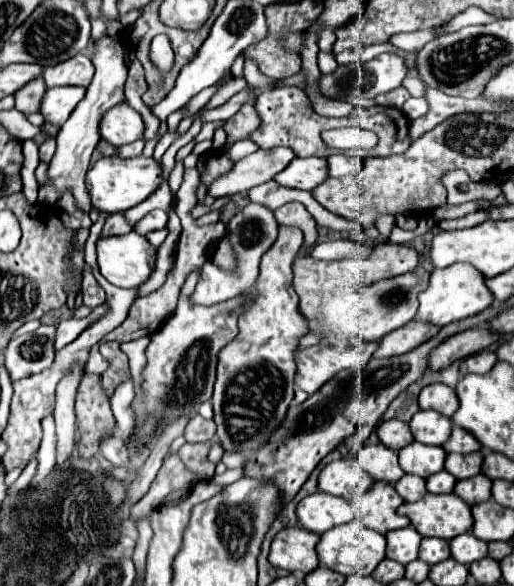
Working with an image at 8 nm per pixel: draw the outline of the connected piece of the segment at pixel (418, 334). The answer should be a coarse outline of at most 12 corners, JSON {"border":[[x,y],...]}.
{"border":[[412,320],[380,340],[374,358],[406,354],[440,328]]}

